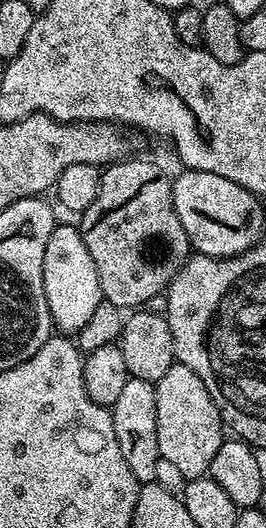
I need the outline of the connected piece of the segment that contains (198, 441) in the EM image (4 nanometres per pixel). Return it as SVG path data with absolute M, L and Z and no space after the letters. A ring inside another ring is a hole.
M178 362L169 366L161 378L154 381L157 394L157 446L160 457L167 460L187 480L206 476L211 471L213 457L221 450L225 439L225 425L219 416L205 382L189 370L189 366Z

